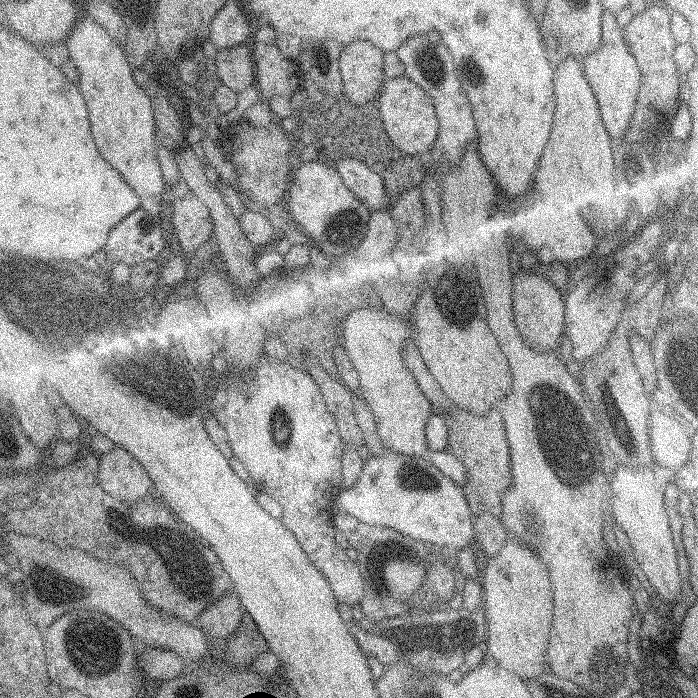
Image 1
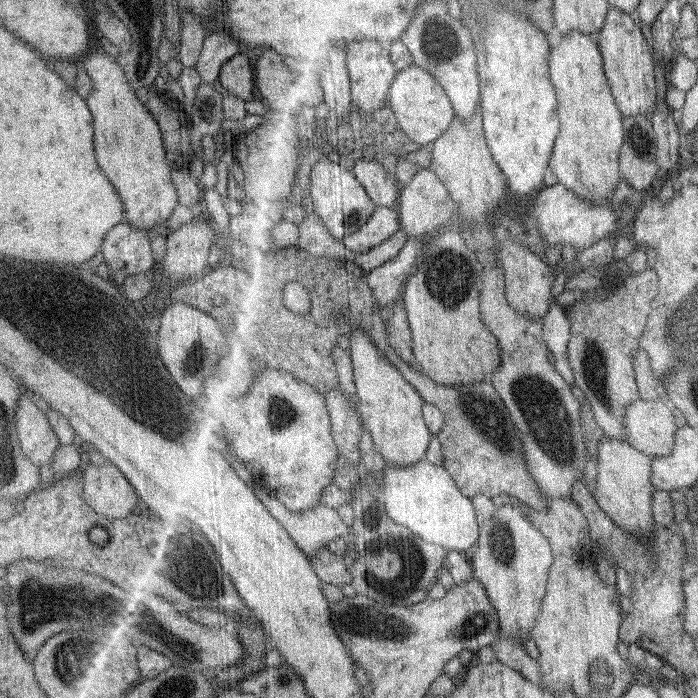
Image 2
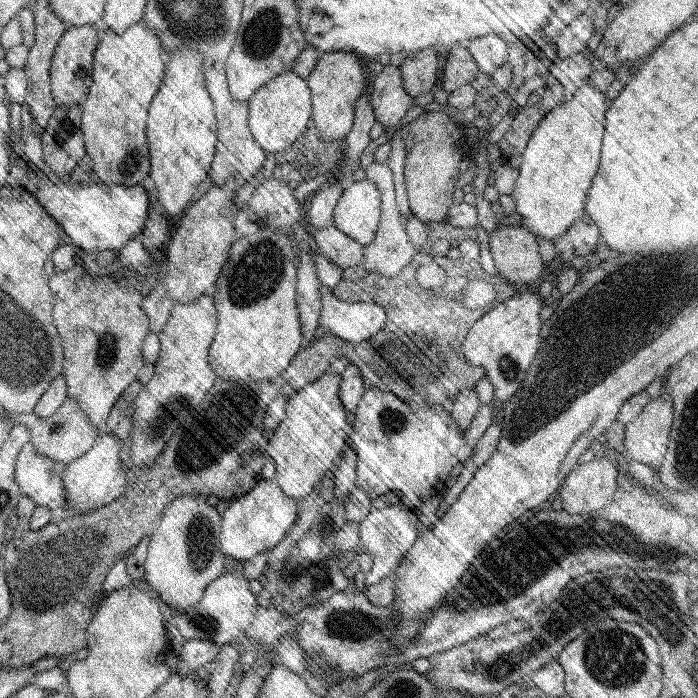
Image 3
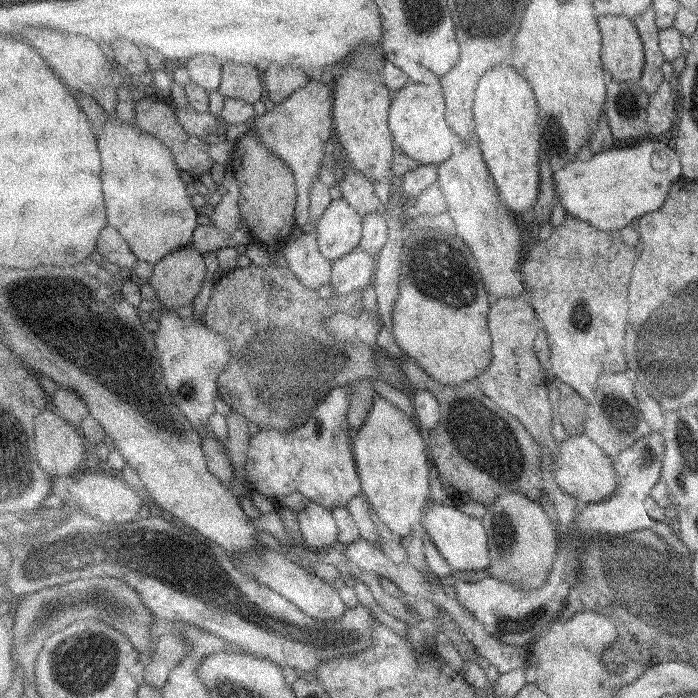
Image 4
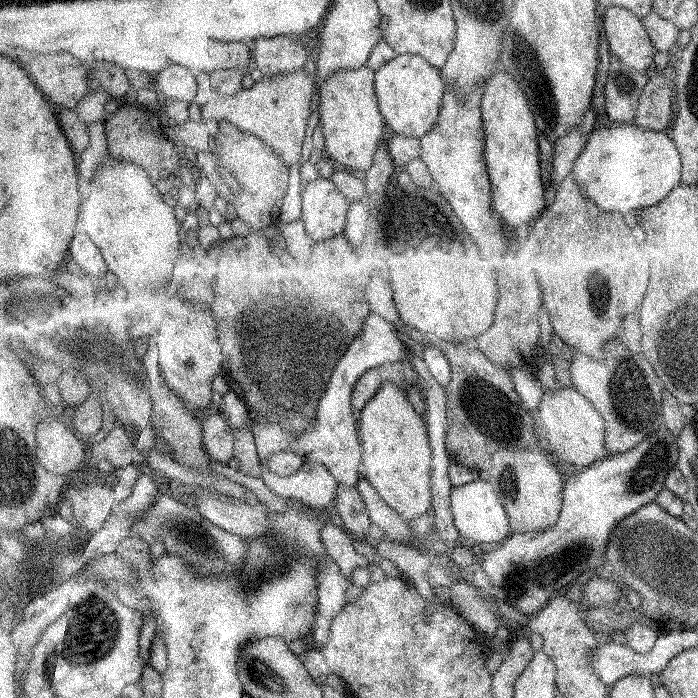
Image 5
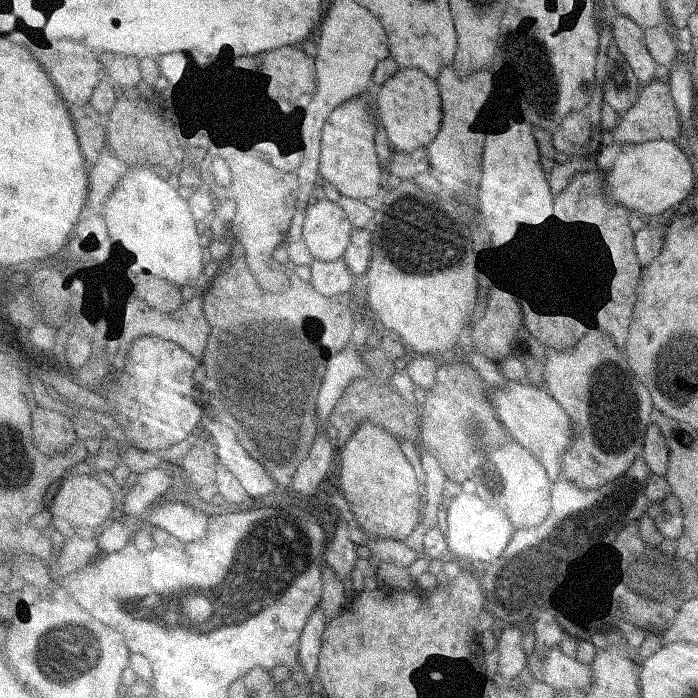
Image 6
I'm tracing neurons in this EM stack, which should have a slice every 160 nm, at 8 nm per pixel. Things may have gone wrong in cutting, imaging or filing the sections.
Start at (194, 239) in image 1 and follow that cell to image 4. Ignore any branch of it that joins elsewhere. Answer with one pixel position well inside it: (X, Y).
(177, 281)

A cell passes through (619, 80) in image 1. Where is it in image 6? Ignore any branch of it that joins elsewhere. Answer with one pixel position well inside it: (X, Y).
(632, 38)

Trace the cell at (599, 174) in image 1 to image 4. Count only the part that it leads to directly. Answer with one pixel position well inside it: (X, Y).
(559, 49)

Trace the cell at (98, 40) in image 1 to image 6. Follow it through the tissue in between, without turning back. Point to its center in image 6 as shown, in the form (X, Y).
(152, 228)

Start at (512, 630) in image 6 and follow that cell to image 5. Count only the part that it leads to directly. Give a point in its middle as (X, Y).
(521, 653)

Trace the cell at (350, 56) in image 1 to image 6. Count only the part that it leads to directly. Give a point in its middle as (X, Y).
(349, 161)

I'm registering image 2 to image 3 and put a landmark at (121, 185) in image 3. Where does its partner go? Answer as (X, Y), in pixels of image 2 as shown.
(579, 176)

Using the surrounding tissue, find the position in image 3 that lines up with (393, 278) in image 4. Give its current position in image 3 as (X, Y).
(310, 267)

